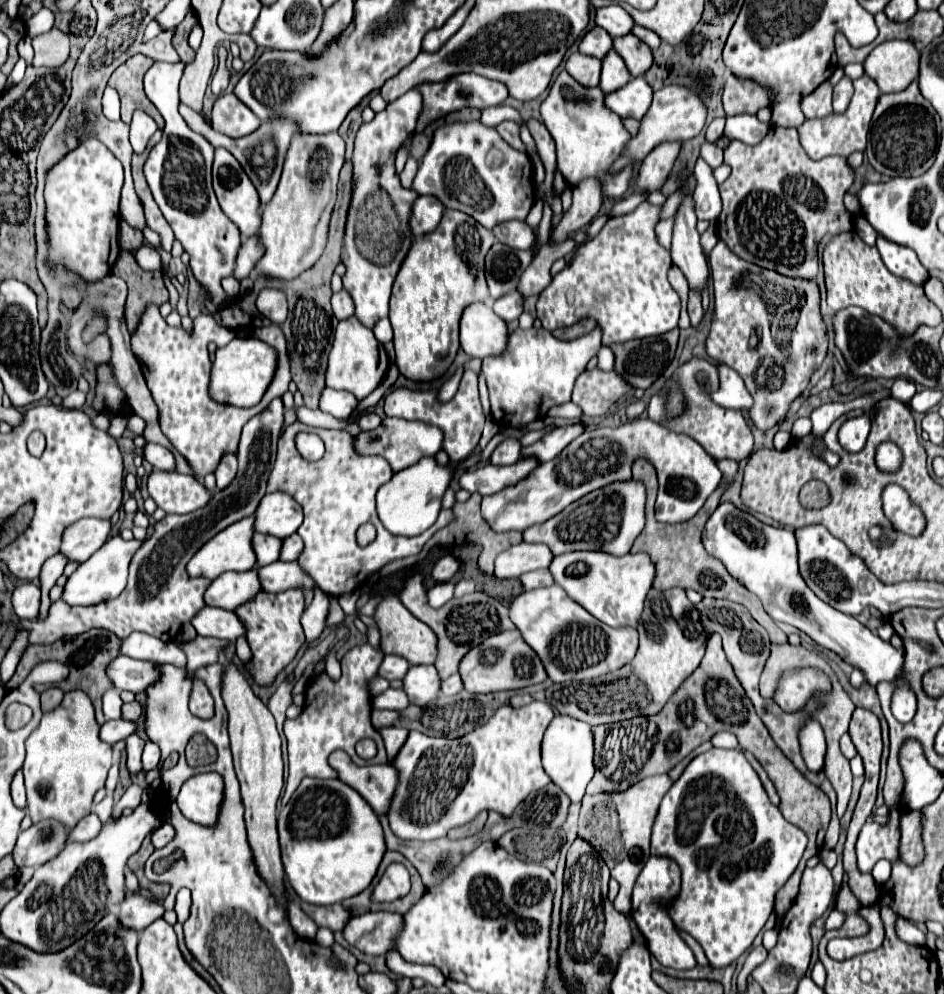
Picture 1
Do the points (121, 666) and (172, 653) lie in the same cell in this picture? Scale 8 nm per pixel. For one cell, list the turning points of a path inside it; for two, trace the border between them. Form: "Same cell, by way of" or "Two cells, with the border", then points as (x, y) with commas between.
Two cells, with the border (119, 654), (131, 657), (132, 659), (156, 662), (157, 664)

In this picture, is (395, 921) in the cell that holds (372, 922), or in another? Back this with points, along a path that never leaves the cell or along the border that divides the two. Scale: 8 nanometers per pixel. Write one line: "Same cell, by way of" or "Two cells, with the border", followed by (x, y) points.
Same cell, by way of (383, 916)

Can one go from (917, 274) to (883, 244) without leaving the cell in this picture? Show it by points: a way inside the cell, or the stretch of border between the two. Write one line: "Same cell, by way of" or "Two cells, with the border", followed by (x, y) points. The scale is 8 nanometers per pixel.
Same cell, by way of (895, 256)

